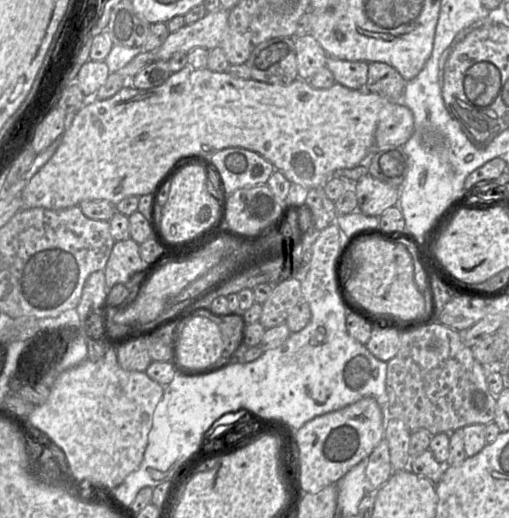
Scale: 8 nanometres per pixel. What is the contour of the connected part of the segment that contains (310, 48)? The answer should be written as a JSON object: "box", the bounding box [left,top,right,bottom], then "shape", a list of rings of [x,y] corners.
{"box":[294,34,328,80],"shape":[[[311,34],[295,37],[294,42],[299,79],[308,80],[326,67],[328,55]]]}

